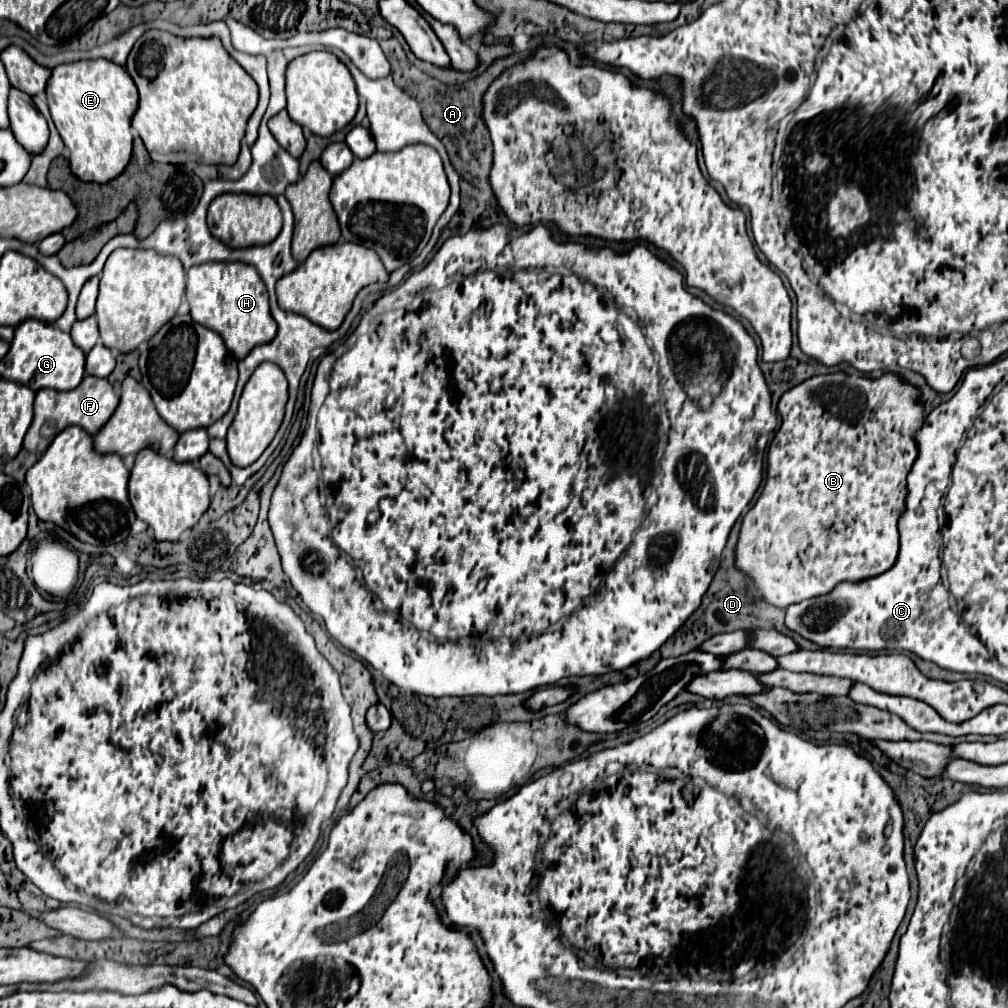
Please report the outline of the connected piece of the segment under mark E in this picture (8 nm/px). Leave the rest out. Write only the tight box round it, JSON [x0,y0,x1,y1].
[46,59,138,183]

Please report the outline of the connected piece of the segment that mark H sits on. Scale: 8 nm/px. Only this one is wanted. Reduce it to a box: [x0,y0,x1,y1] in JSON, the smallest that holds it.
[186,261,278,359]

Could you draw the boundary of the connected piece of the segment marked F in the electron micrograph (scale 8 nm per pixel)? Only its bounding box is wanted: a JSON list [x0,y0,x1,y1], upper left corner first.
[24,375,118,455]

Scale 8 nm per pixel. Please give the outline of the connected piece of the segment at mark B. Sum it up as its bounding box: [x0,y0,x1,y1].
[736,373,924,607]

